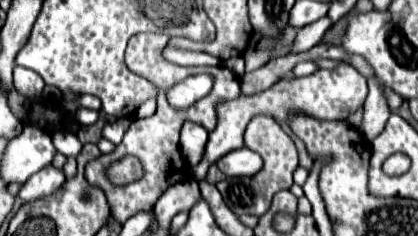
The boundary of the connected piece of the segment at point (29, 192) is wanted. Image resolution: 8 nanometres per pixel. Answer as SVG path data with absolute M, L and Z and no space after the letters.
M50 164L44 170L38 170L36 174L32 174L32 178L28 178L20 186L18 196L22 198L22 202L32 202L40 196L48 196L48 194L56 192L64 184L64 180L66 180L64 172Z

